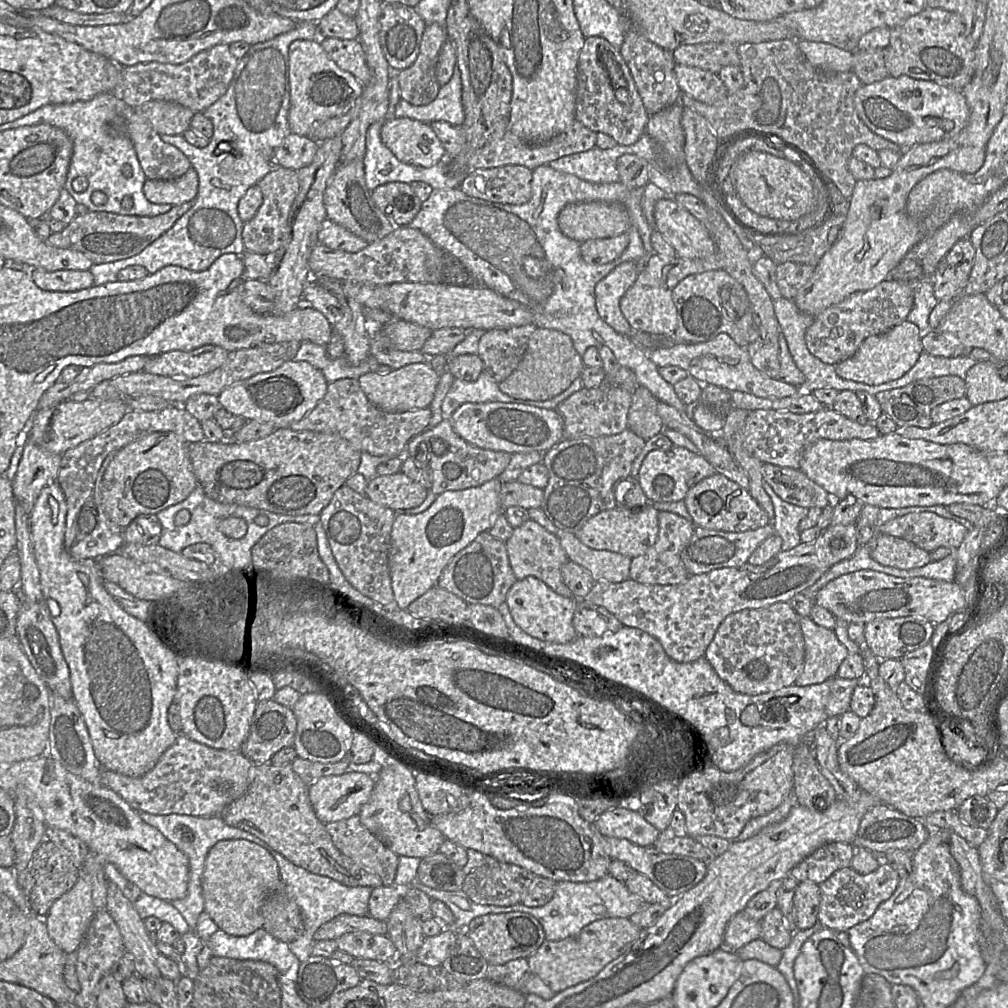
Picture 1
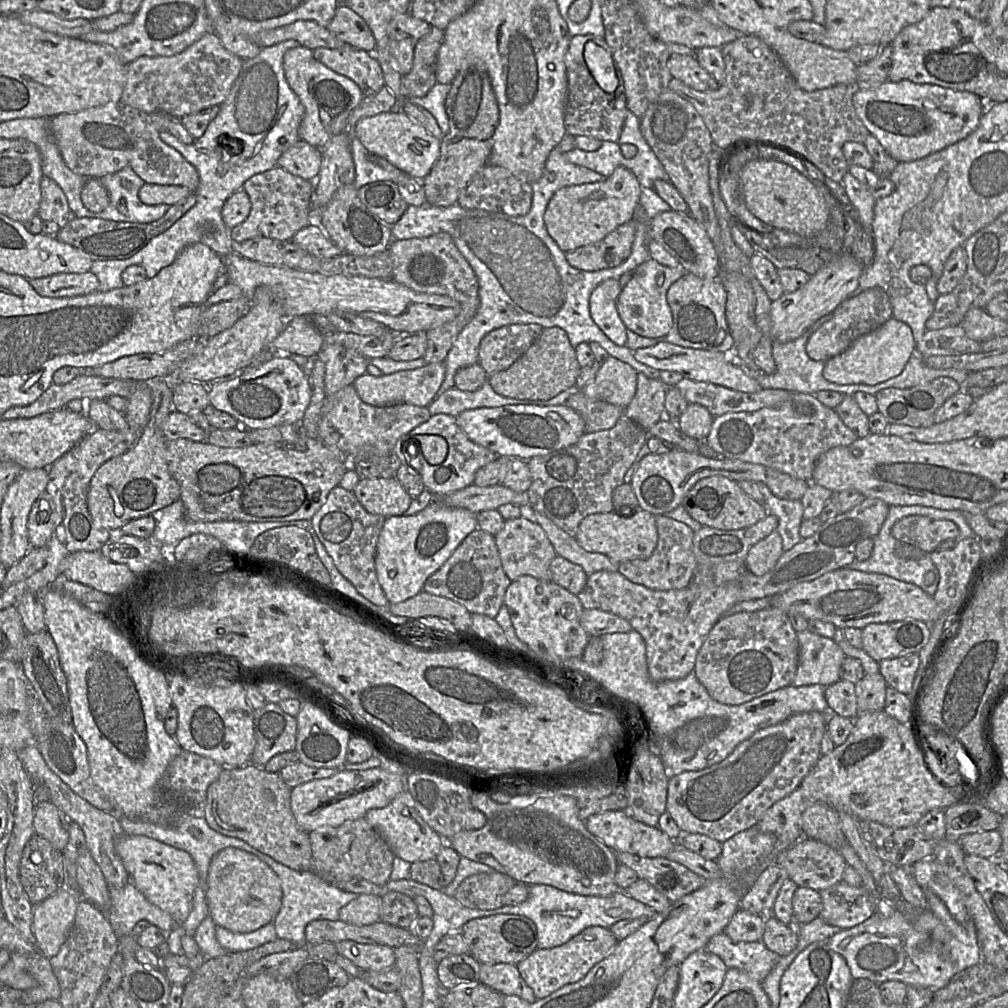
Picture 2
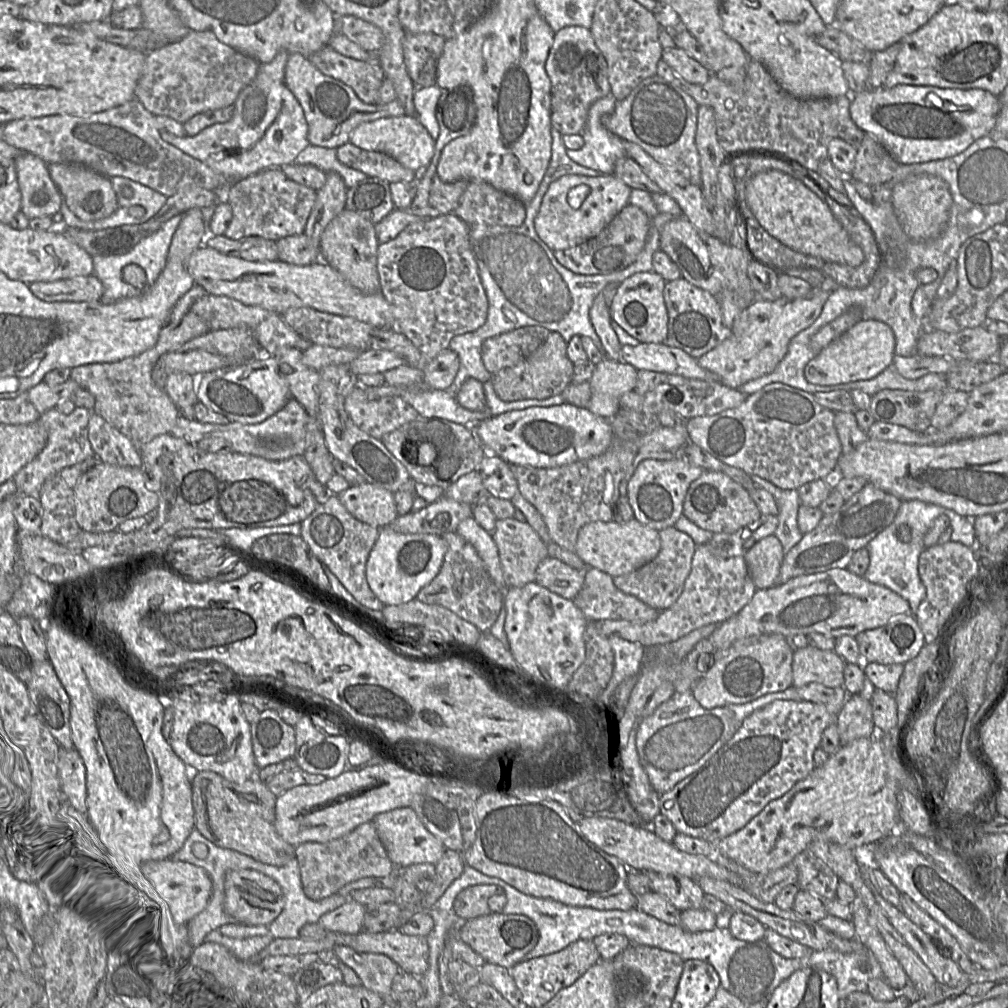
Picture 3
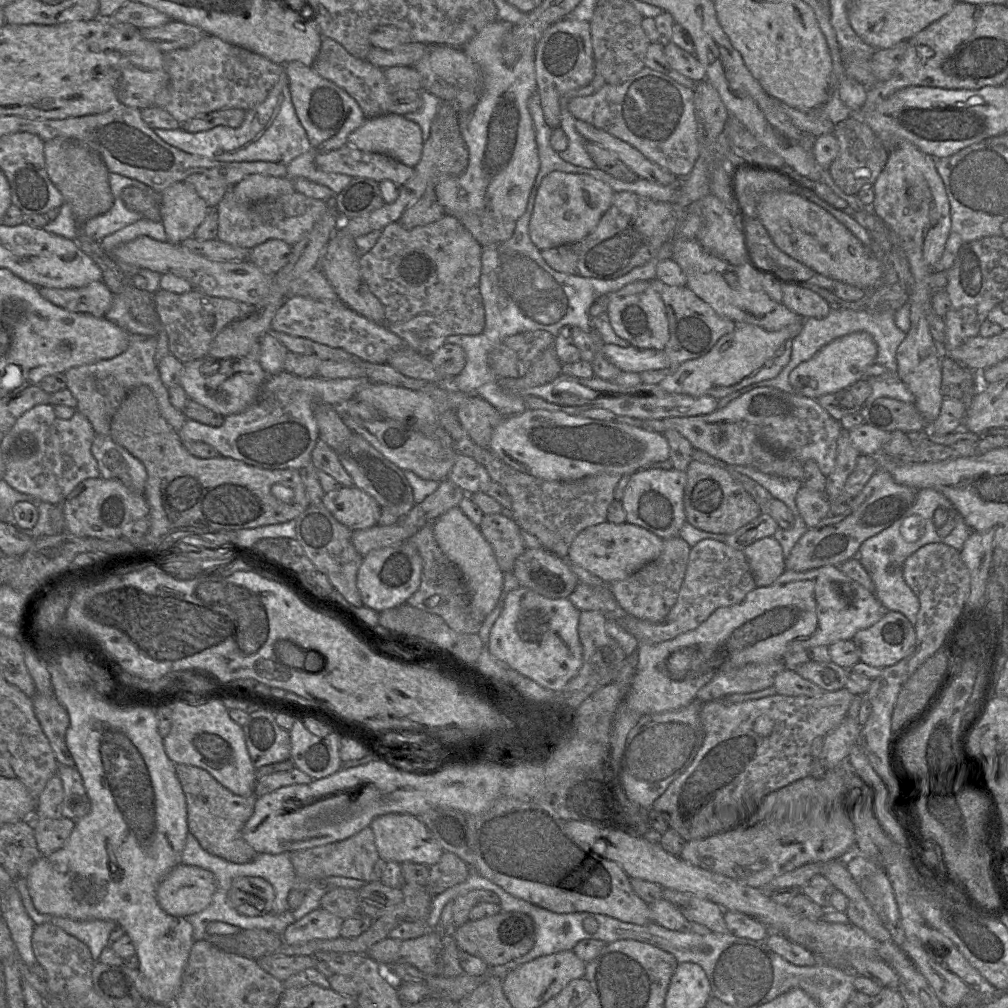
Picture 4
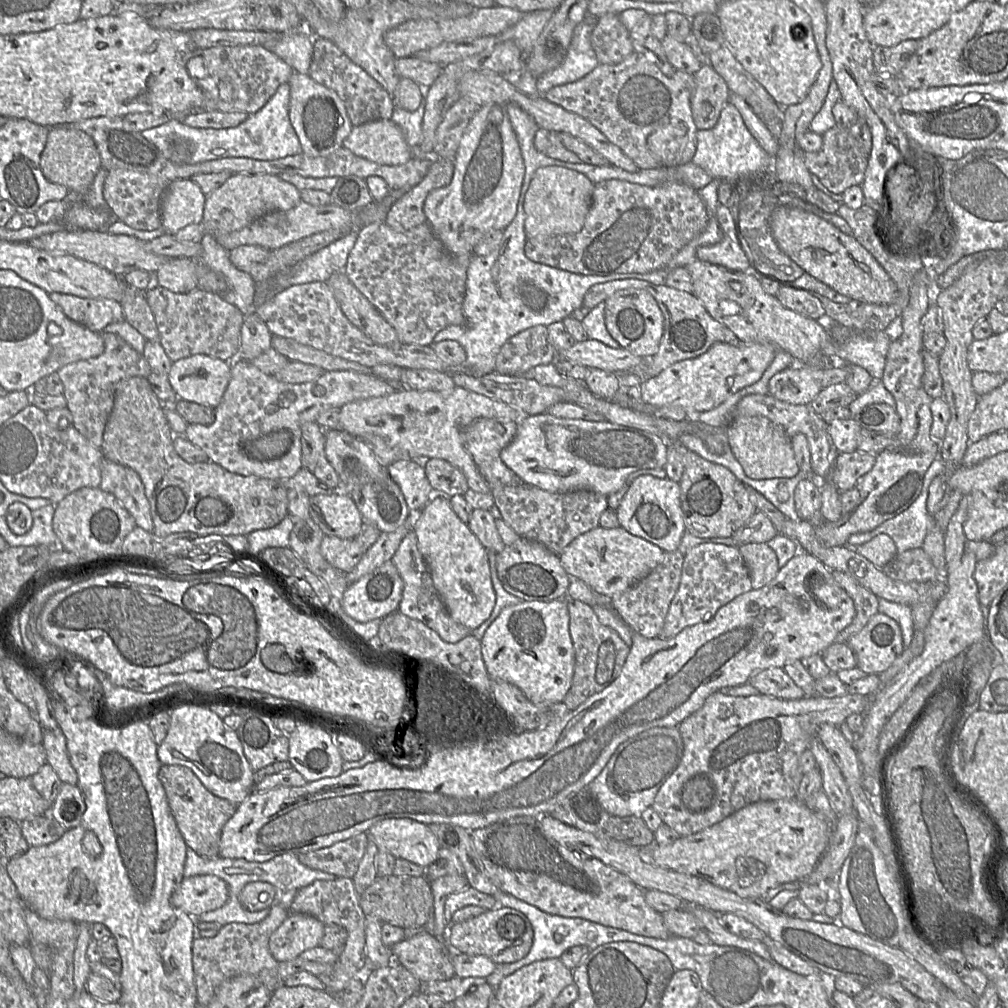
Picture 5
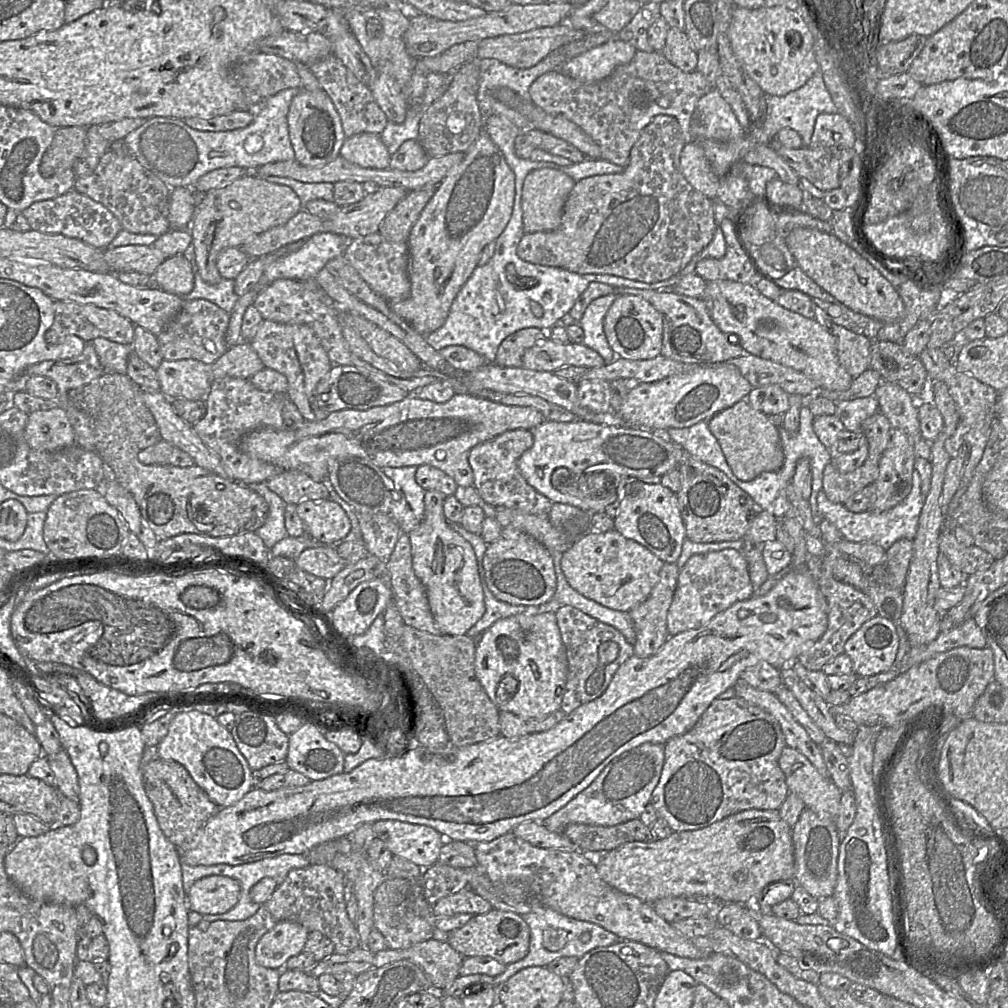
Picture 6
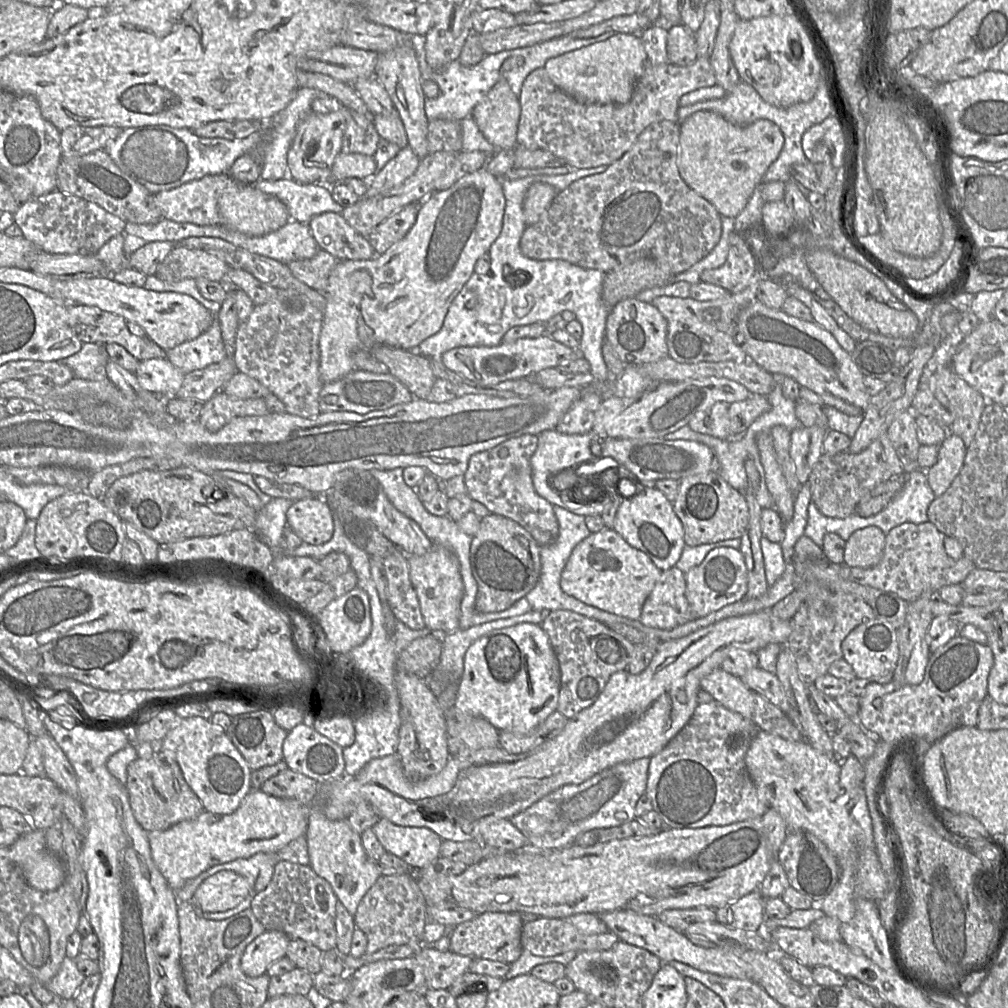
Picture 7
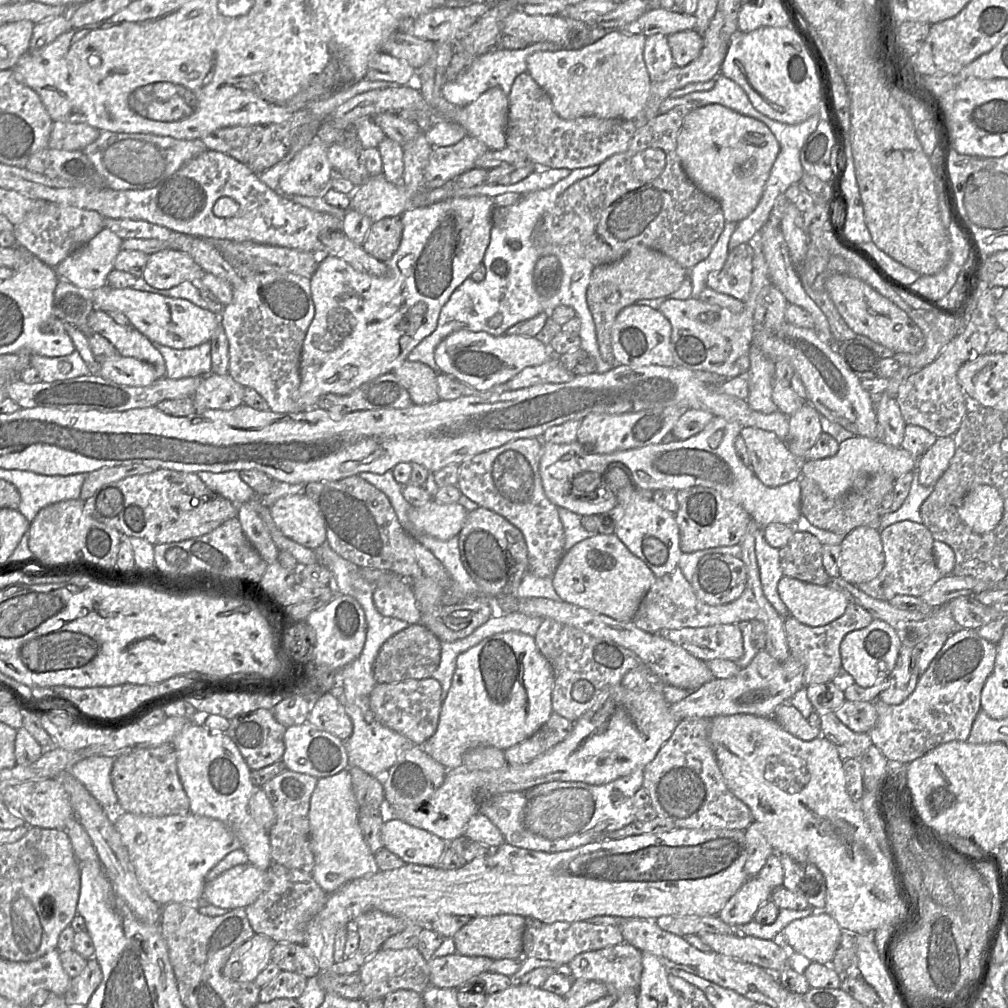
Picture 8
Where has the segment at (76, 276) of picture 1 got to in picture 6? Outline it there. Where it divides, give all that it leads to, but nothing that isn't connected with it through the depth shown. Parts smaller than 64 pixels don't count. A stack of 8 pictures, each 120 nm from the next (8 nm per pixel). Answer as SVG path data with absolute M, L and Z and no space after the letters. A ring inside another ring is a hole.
M55 301L54 309L56 321L68 335L76 335L85 342L102 337L120 344L133 343L133 323L114 310L73 301Z

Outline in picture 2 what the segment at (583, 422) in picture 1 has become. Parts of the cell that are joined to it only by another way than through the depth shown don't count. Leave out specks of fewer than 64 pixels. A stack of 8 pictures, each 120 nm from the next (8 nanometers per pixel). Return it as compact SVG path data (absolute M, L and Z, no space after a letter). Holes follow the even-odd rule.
M582 391L571 395L565 403L584 420L585 433L610 429L625 413L625 408L587 397Z

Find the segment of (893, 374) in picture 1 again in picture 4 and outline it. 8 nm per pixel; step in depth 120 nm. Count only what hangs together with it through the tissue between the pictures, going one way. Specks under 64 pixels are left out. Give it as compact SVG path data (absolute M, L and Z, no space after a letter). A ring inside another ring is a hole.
M855 332L839 337L825 345L811 359L800 363L789 374L794 393L818 399L826 394L848 389L863 378L865 370L875 364L877 345L866 332Z

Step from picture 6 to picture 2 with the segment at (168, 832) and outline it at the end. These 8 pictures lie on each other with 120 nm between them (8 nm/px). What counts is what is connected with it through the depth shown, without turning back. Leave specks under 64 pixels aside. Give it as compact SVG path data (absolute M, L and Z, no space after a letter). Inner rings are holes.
M248 763L241 767L236 768L223 768L219 777L216 781L214 781L207 789L206 798L203 802L203 809L202 809L202 816L207 821L208 825L215 830L216 832L229 836L241 839L248 843L250 846L254 847L258 851L270 856L277 862L297 871L311 871L312 867L312 849L311 843L309 839L309 833L304 831L299 827L296 822L296 819L293 815L290 805L290 798L291 798L291 790L289 786L286 785L282 777L278 772L267 772L264 770L263 767L258 767L253 763Z

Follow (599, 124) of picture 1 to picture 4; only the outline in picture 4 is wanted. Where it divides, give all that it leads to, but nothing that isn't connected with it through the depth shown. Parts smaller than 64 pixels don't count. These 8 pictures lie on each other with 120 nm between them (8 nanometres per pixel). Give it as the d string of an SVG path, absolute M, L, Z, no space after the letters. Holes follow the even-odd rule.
M565 17L552 24L541 36L535 51L535 75L537 82L537 93L546 124L552 129L559 127L566 109L567 98L565 96L571 91L588 85L595 76L595 60L592 49L590 23L578 21Z

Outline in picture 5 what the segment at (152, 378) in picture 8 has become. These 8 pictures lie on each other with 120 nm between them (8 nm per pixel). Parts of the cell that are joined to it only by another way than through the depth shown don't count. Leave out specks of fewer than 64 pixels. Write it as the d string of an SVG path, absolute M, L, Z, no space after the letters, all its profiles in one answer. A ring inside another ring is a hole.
M207 355L173 362L167 375L178 399L216 408L231 378L233 363Z

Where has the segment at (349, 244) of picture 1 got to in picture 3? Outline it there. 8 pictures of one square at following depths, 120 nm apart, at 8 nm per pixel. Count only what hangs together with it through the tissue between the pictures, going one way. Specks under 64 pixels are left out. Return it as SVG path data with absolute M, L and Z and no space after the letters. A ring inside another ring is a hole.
M304 233L276 241L278 260L293 265L308 265L320 260L320 244L315 245Z

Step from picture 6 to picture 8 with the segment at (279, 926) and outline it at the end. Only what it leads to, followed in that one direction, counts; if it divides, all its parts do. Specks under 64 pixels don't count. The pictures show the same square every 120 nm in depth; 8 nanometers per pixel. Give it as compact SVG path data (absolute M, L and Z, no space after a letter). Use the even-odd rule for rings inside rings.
M255 934L237 947L222 969L222 975L237 982L254 982L258 974L271 963L271 952L276 942Z

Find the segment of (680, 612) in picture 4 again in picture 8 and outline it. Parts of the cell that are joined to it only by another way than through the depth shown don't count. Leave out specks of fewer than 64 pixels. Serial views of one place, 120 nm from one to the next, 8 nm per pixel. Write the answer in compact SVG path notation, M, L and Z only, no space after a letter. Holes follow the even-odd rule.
M709 554L698 562L691 585L702 602L719 606L739 598L746 582L746 566L740 557Z

